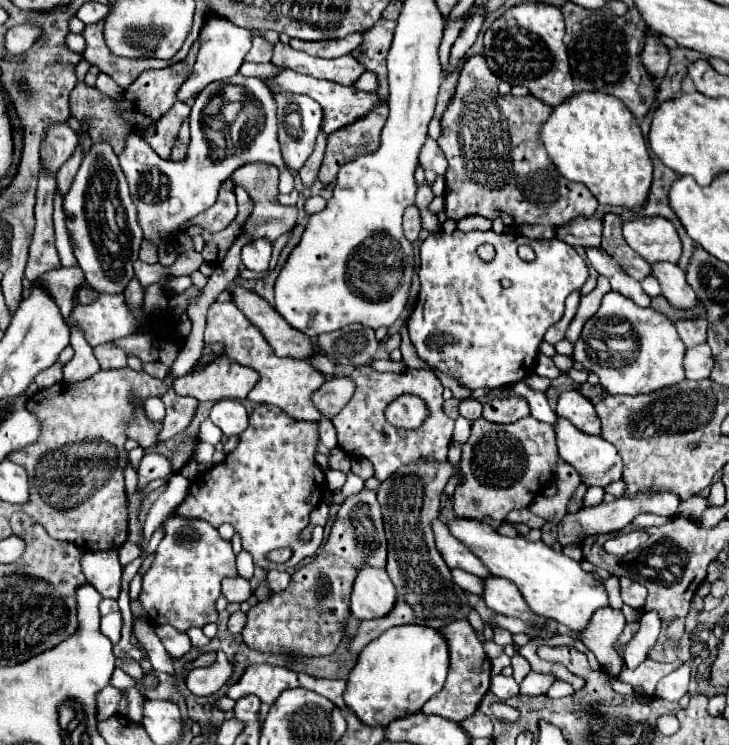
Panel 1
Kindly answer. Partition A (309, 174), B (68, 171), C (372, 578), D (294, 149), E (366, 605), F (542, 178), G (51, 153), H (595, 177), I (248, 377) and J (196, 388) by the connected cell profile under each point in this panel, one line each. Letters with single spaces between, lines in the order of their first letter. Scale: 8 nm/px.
A
B
C E
D
F
G
H
I J

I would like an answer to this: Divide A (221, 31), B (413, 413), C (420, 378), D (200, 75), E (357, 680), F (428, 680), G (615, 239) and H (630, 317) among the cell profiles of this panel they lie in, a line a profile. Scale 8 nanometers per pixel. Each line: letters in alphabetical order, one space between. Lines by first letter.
A D
B
C
E F
G
H

